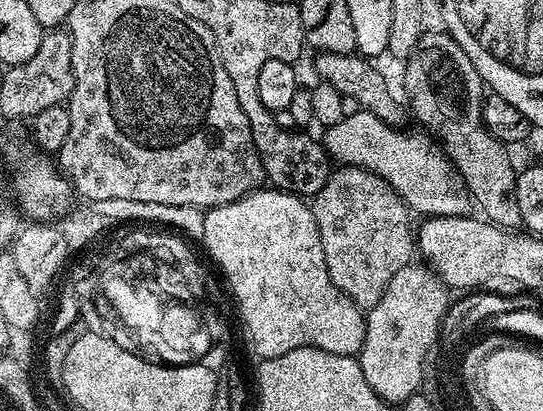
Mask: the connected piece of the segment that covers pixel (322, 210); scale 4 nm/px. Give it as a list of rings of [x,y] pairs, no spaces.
[[[343,165],[337,166],[332,174],[328,176],[328,180],[322,189],[311,200],[312,216],[318,225],[318,237],[322,241],[322,253],[326,257],[326,269],[330,281],[334,281],[334,285],[338,289],[342,289],[342,293],[346,293],[346,297],[350,297],[350,301],[354,301],[357,307],[367,309],[378,305],[378,301],[382,301],[382,293],[386,293],[386,285],[390,285],[390,281],[394,277],[394,273],[398,273],[398,269],[402,269],[407,263],[413,262],[414,259],[414,223],[410,218],[408,206],[402,201],[402,197],[398,197],[398,193],[385,179],[378,177],[374,173],[370,173],[365,167],[346,167]]]

